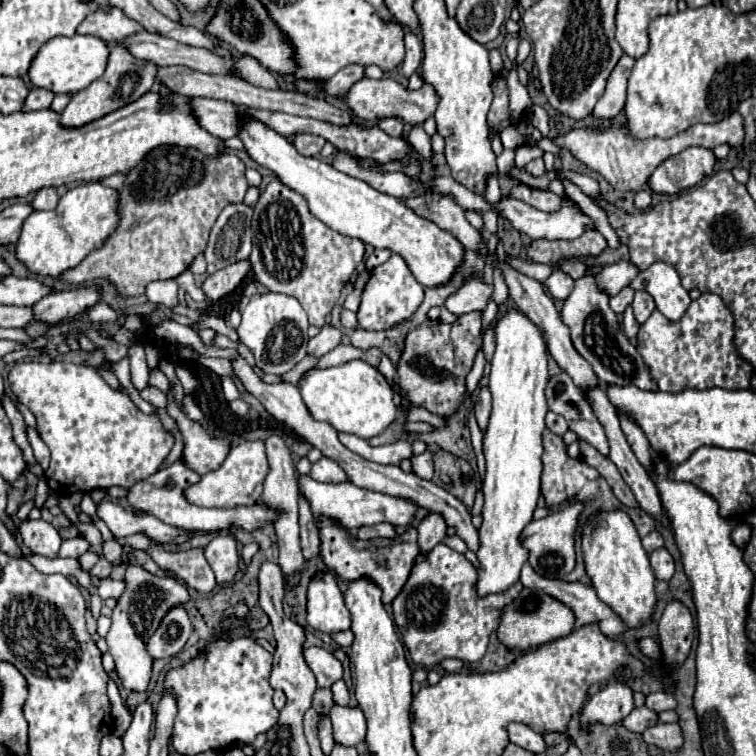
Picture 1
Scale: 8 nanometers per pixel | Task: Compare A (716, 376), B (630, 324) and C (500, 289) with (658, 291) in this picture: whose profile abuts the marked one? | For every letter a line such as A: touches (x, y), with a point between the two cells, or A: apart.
A: touches (671, 319)
B: apart
C: apart

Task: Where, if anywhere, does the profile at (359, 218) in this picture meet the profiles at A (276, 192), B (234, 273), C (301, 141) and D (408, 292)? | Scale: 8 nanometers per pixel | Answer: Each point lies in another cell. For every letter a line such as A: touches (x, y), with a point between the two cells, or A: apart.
A: touches (315, 215)
B: apart
C: touches (299, 151)
D: touches (408, 268)

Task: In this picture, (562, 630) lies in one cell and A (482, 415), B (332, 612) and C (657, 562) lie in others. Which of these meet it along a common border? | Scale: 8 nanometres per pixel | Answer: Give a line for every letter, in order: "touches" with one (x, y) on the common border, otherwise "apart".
A: apart
B: apart
C: apart

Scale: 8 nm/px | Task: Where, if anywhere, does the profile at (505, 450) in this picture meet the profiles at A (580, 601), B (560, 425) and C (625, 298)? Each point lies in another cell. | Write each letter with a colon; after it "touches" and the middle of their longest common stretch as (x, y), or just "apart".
A: touches (520, 571)
B: touches (545, 418)
C: apart

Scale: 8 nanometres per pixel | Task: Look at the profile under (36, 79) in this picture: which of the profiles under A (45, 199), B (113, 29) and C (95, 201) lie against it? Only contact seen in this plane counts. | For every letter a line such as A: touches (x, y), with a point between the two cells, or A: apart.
A: apart
B: touches (93, 35)
C: apart

